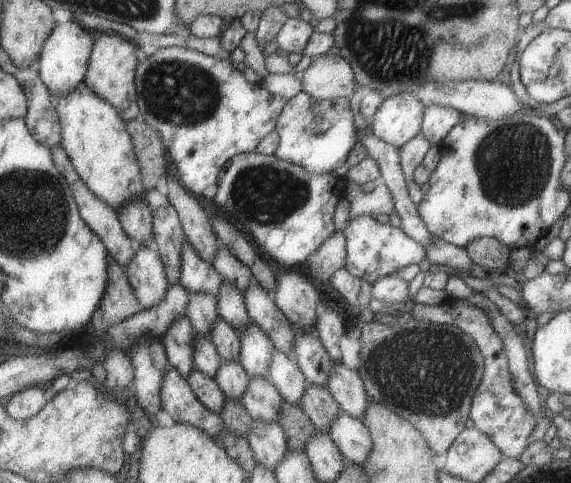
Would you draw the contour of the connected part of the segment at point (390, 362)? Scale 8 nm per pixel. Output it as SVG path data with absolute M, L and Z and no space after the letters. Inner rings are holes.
M415 318L399 325L379 324L373 320L360 329L359 359L361 363L356 372L368 399L407 420L421 434L433 454L444 454L465 429L472 397L482 378L484 361L473 340L452 325L428 324Z

